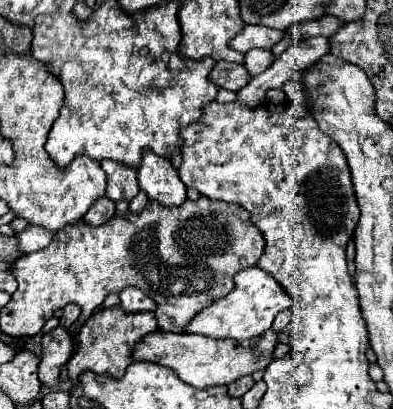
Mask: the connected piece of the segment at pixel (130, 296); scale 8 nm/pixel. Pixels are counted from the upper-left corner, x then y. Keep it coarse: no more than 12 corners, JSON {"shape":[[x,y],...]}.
{"shape":[[138,288],[120,292],[124,312],[154,312],[156,302]]}

